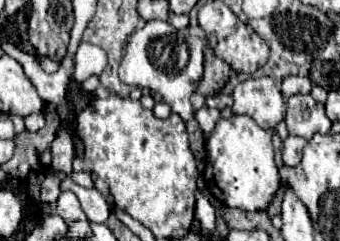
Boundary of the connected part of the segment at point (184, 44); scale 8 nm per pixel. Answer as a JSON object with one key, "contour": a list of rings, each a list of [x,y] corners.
{"contour":[[[147,21],[141,29],[133,31],[119,67],[119,77],[127,85],[149,89],[157,101],[171,105],[171,111],[181,119],[195,117],[191,109],[191,93],[195,91],[204,71],[205,42],[193,37],[187,29],[175,29],[167,21]]]}

